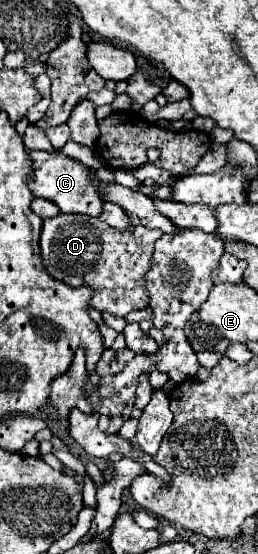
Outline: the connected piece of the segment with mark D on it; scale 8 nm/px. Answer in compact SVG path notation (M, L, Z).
M61 213L43 221L39 245L43 263L55 279L71 287L93 287L97 293L91 299L91 307L101 313L111 313L113 317L125 317L131 311L147 307L149 303L149 293L143 279L149 271L153 245L161 235L163 231L147 229L135 217L131 217L129 231L117 231L99 217Z

